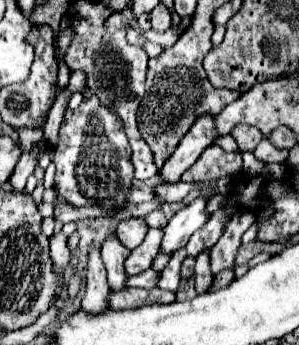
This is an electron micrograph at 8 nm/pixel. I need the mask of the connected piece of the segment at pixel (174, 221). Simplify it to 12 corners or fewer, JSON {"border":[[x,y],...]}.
{"border":[[207,200],[183,206],[165,226],[161,254],[171,256],[209,220]]}

